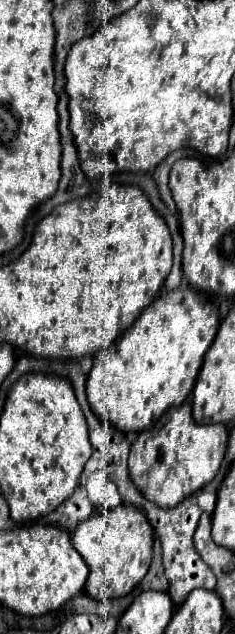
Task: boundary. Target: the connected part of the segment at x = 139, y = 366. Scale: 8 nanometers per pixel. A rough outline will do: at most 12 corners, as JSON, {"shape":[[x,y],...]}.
{"shape":[[194,288],[158,296],[86,380],[108,426],[188,400],[218,332]]}

